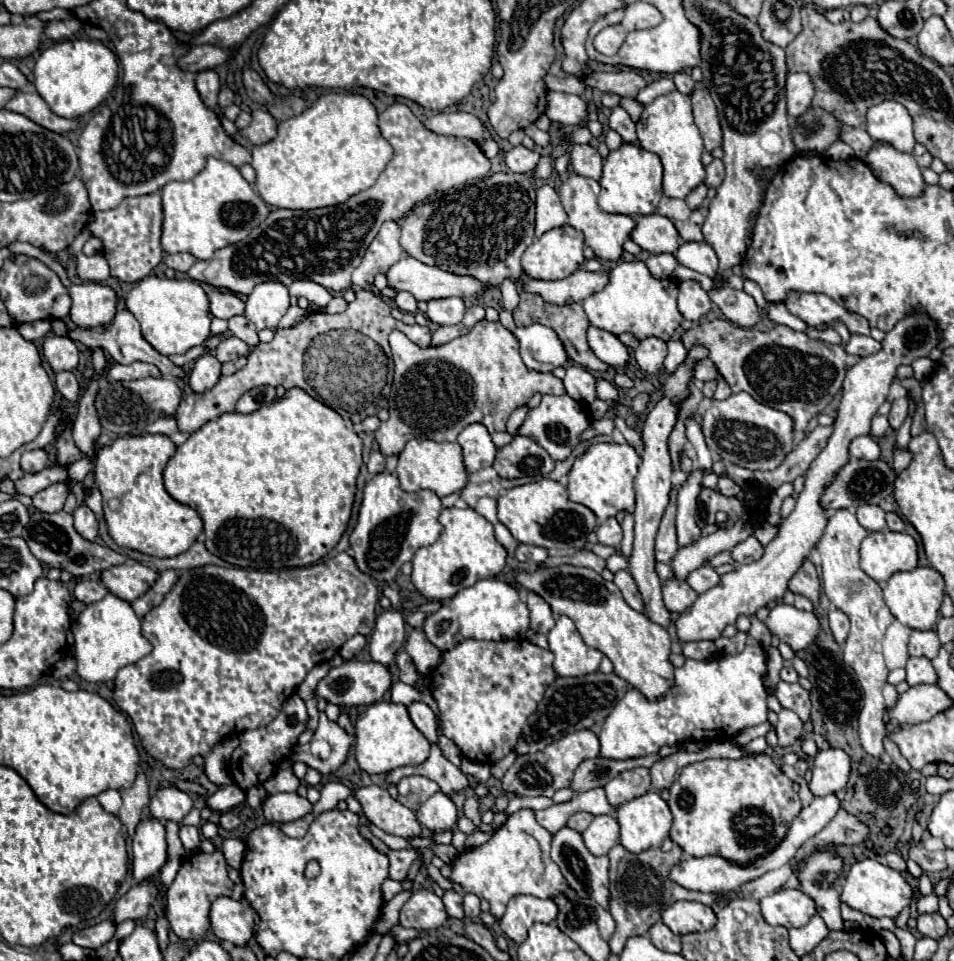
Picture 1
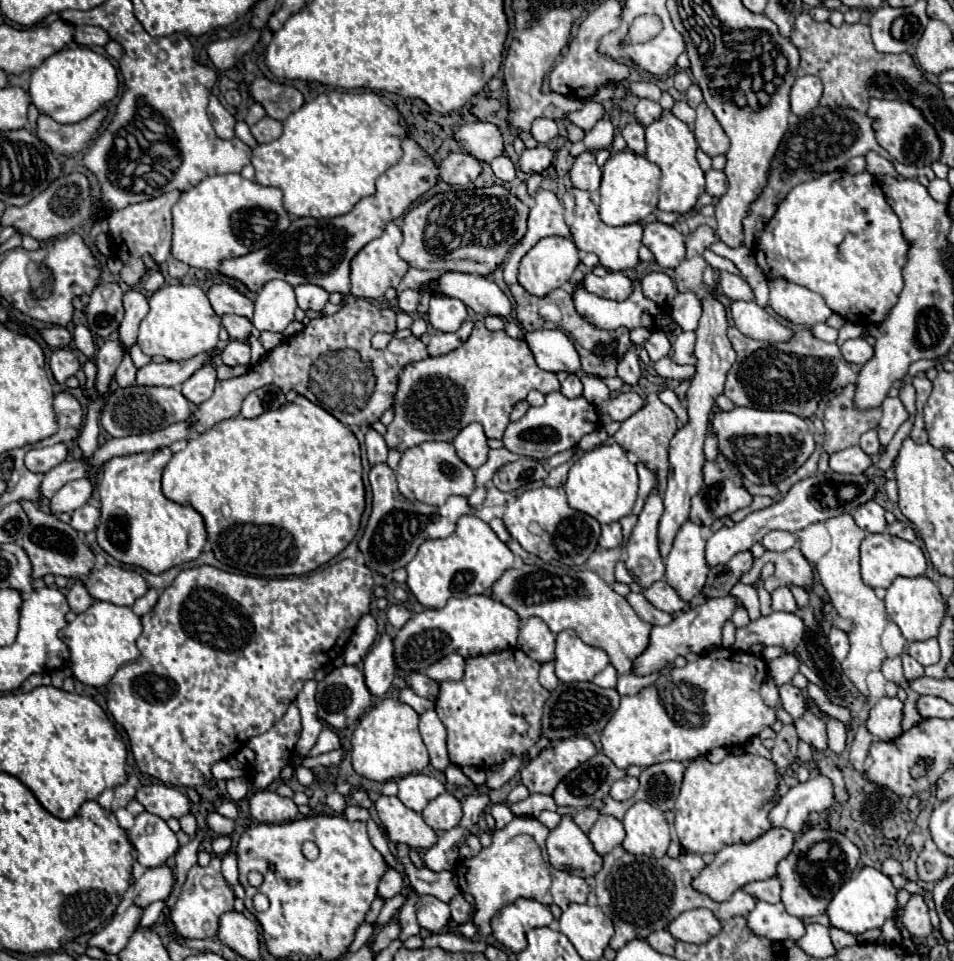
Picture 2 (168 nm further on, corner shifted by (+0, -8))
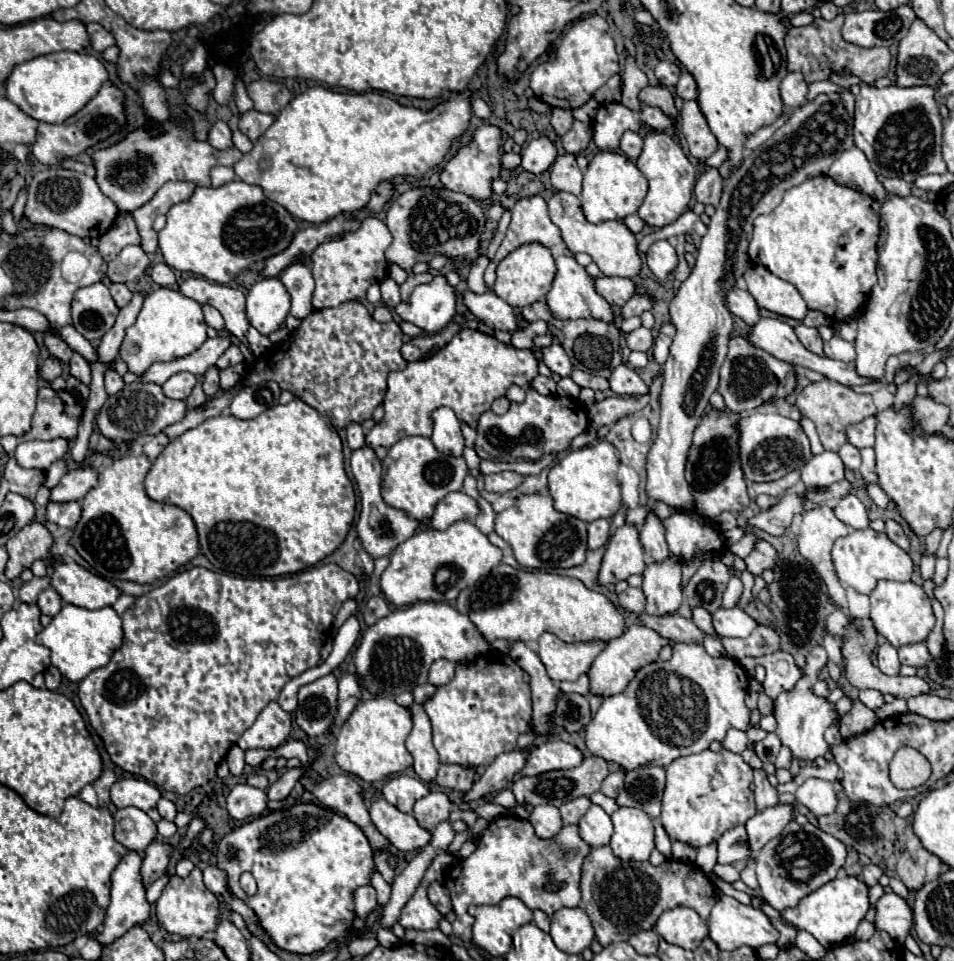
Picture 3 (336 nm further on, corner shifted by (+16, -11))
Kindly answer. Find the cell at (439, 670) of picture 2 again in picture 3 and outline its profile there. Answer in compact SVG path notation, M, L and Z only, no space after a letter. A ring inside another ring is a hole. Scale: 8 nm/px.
M436 660L430 668L430 676L428 676L428 682L434 684L434 686L444 686L448 684L452 678L454 678L454 668L456 664L450 662L450 660Z

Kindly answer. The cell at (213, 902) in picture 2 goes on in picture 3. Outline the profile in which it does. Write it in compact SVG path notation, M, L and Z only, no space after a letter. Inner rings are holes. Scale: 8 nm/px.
M194 868L186 878L172 876L162 890L162 896L156 900L156 916L158 922L176 936L190 938L190 936L202 936L208 930L214 930L218 924L218 898L204 886L202 882L202 870Z

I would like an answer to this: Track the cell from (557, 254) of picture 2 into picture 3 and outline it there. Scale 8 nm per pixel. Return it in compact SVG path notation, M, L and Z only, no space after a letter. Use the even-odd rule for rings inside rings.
M524 244L510 252L498 266L496 266L496 282L494 294L508 302L512 308L520 310L530 306L532 302L542 300L548 294L548 286L552 286L552 278L556 274L556 264L548 248L540 244Z

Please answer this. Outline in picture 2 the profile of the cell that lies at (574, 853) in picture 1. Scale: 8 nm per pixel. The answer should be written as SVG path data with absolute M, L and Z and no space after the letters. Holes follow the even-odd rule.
M562 817L562 823L550 831L546 847L550 865L556 869L570 869L584 879L592 879L602 869L602 857L570 817Z

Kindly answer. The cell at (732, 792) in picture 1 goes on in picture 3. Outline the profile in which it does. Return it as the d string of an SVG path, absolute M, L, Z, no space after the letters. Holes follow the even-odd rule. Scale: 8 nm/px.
M704 750L694 756L678 758L670 766L666 766L666 788L662 798L662 824L672 840L682 840L692 846L706 846L720 838L720 834L736 824L744 824L748 818L756 814L754 798L752 798L752 768L742 760L740 754L730 750Z

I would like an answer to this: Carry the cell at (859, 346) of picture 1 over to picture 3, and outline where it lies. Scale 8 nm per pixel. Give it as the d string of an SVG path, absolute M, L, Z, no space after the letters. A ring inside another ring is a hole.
M832 336L832 340L824 342L824 354L832 360L842 360L842 362L852 362L856 358L854 344L842 340L840 336Z

